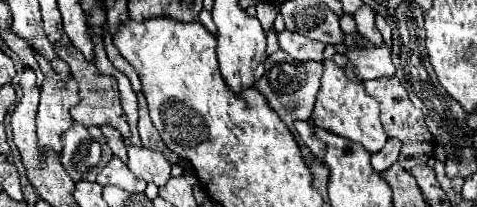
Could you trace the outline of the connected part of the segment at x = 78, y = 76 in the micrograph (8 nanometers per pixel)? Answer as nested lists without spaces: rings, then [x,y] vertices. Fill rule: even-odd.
[[[54,47],[54,51],[58,51],[58,57],[62,61],[66,61],[70,65],[70,73],[72,77],[78,81],[78,93],[80,93],[80,103],[76,107],[72,107],[70,115],[76,123],[82,123],[84,127],[102,127],[102,125],[112,125],[114,129],[118,129],[122,133],[122,137],[130,137],[130,129],[126,123],[126,115],[120,107],[120,95],[116,89],[116,79],[110,75],[102,75],[98,73],[98,69],[88,63],[74,47]]]

